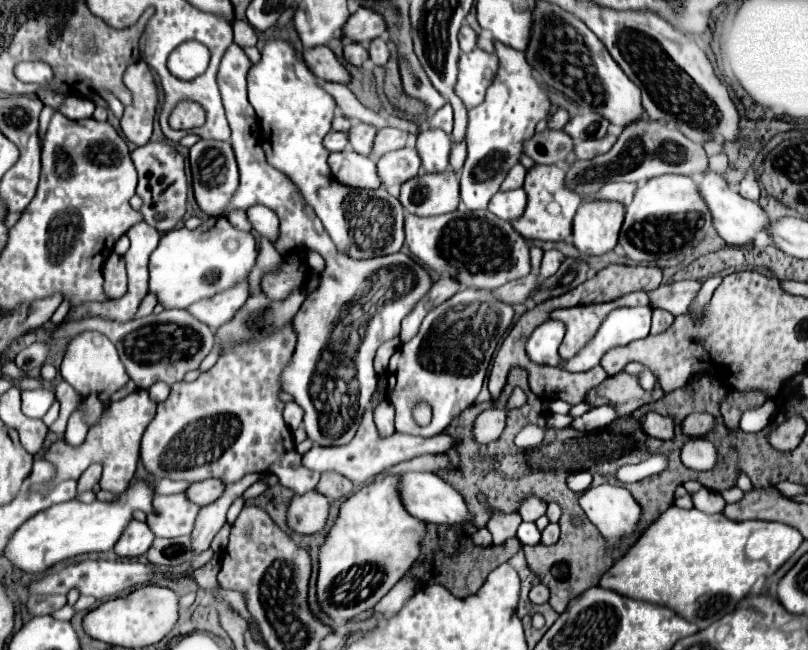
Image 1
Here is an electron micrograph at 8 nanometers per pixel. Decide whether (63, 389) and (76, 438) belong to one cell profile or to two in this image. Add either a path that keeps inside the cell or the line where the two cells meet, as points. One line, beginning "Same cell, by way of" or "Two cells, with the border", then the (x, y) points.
Two cells, with the border (64, 438), (68, 420), (70, 419), (72, 412), (78, 409)

